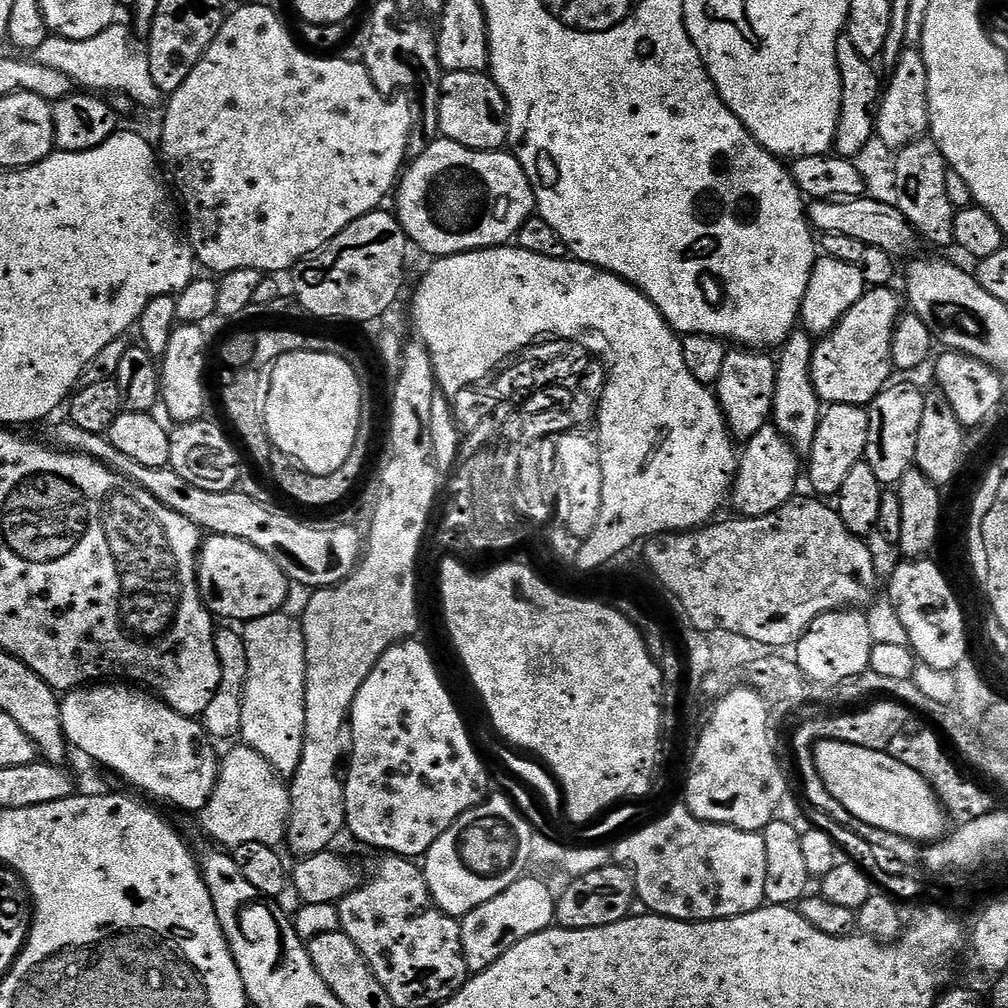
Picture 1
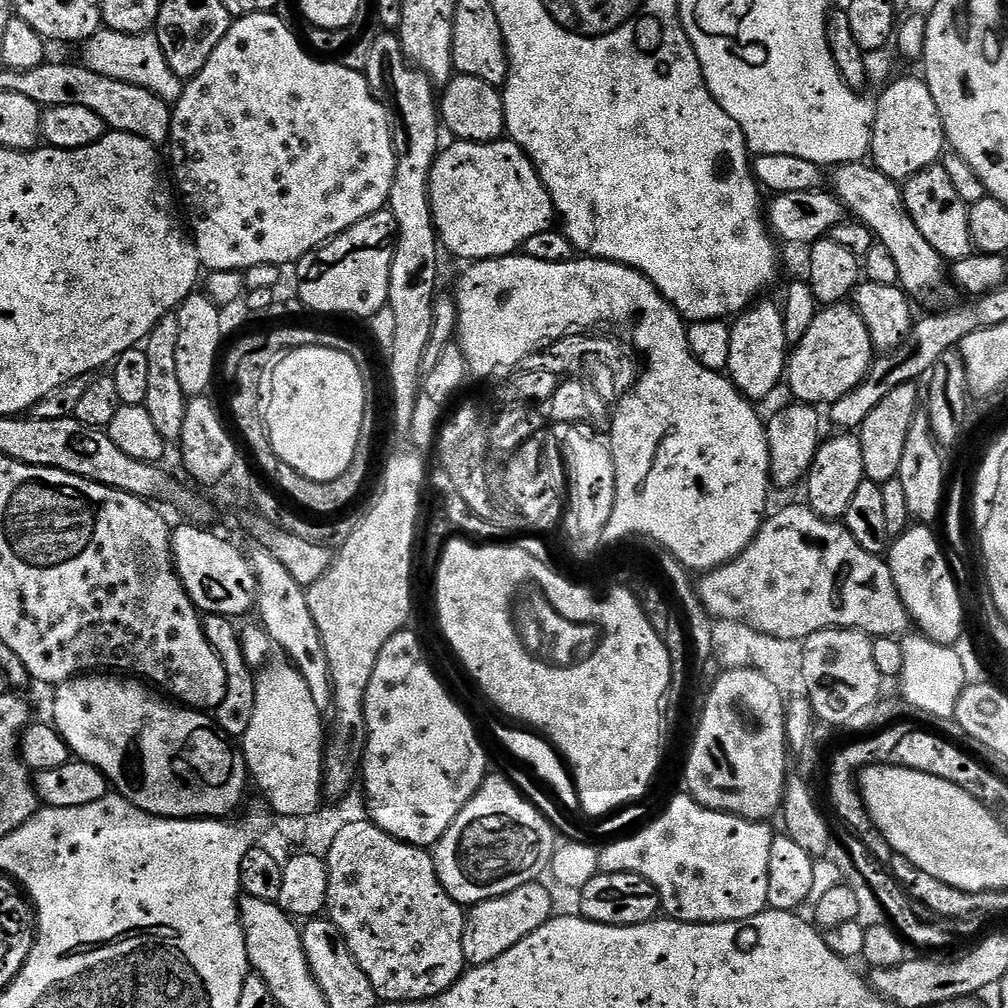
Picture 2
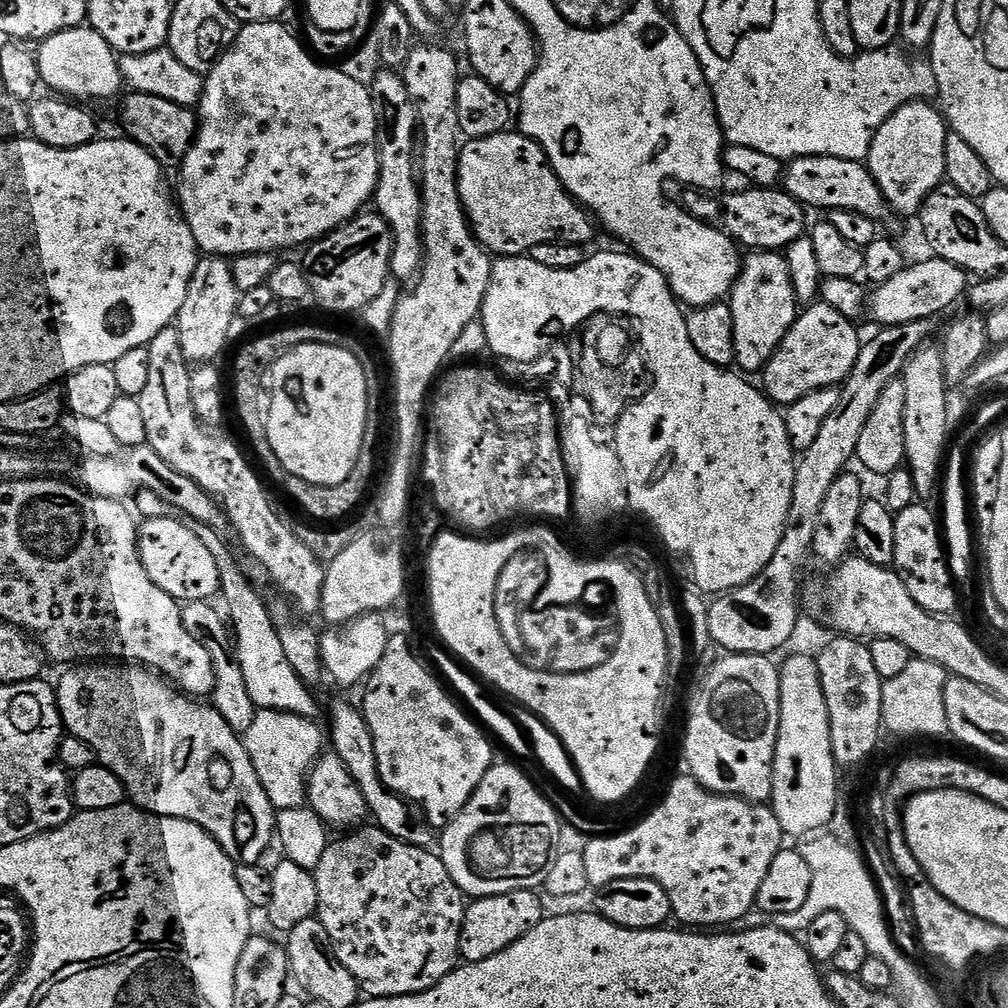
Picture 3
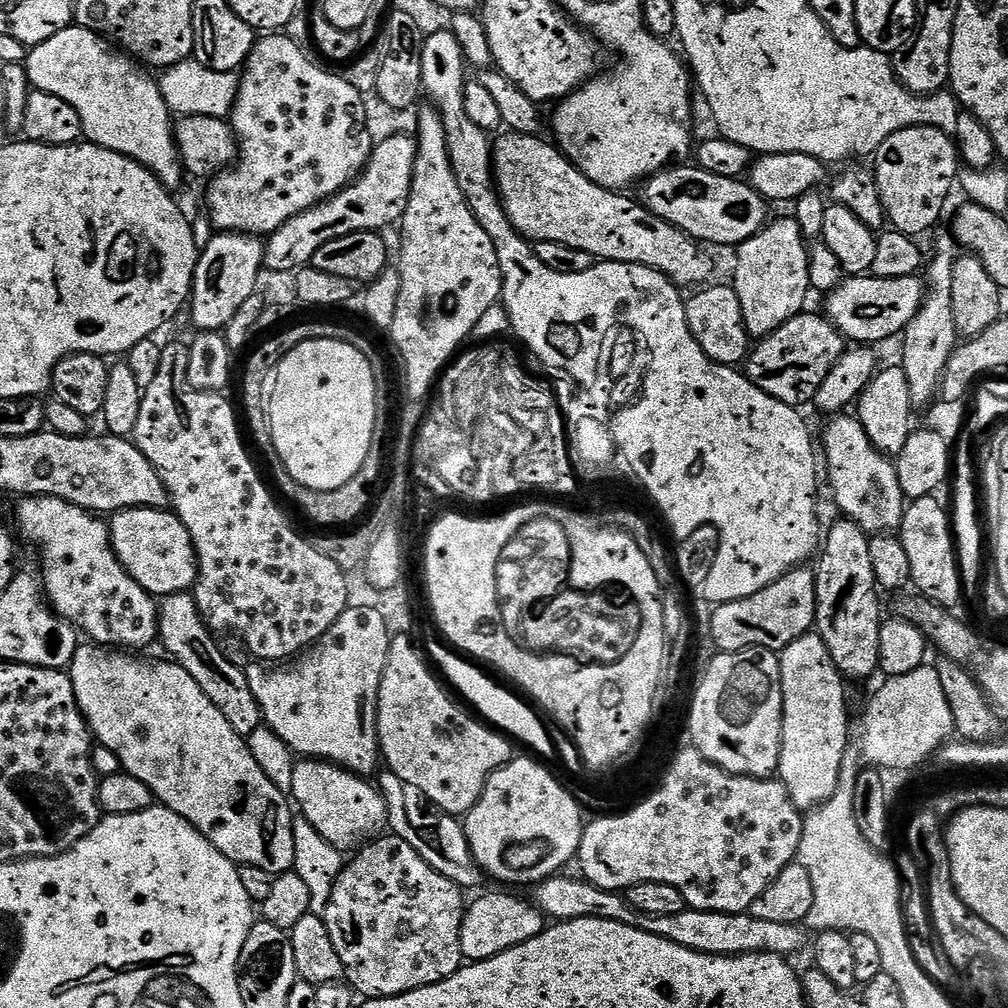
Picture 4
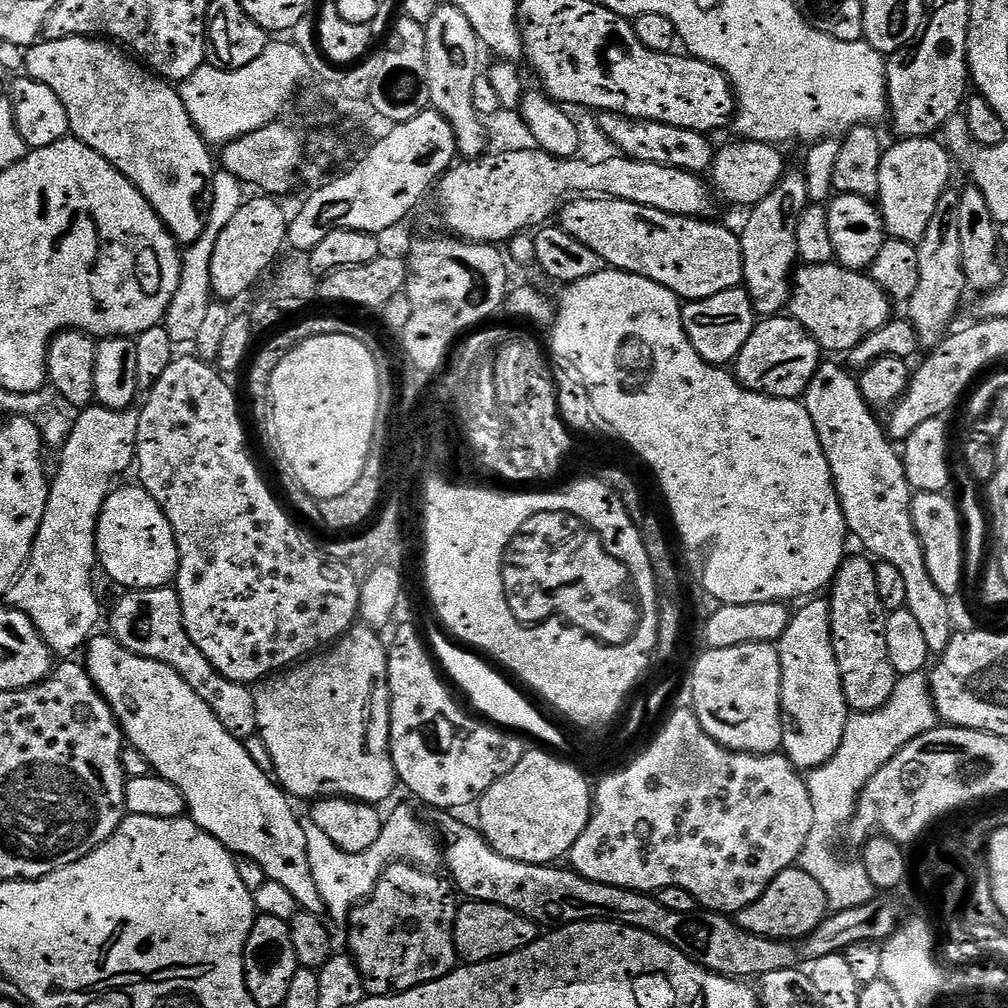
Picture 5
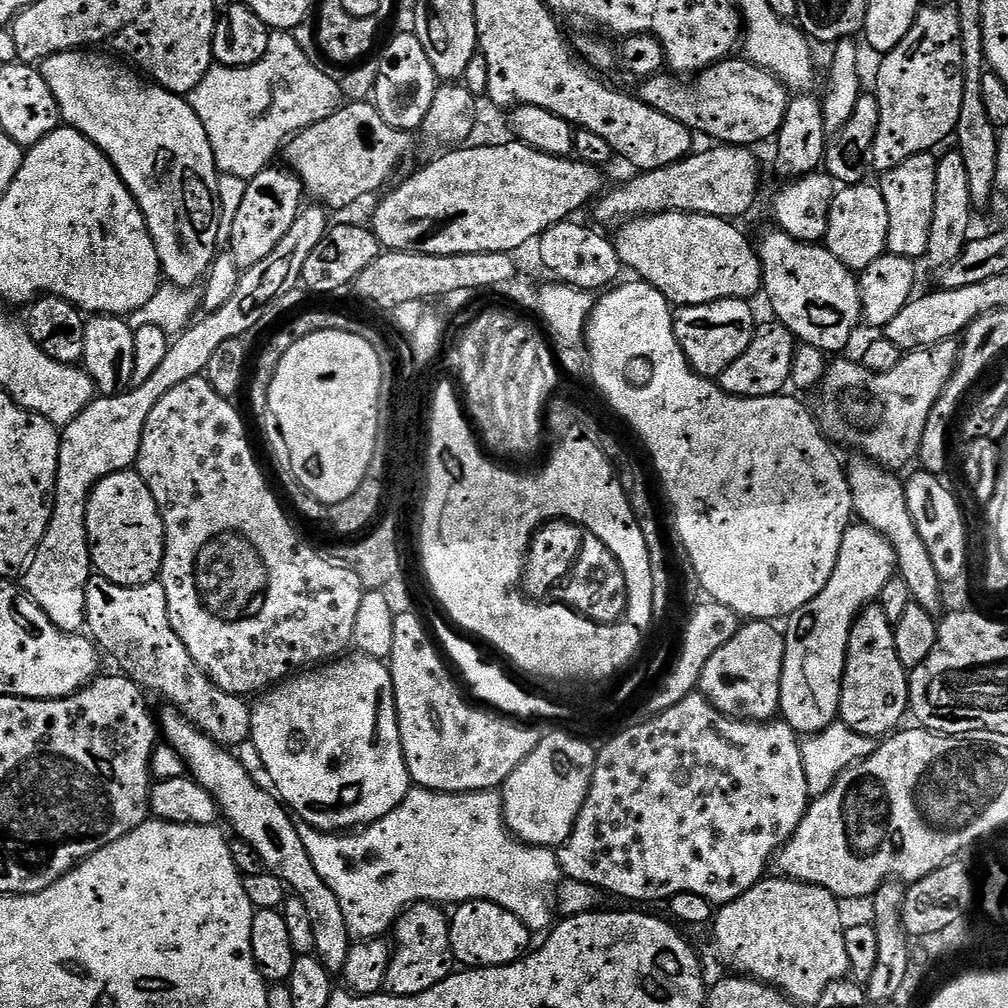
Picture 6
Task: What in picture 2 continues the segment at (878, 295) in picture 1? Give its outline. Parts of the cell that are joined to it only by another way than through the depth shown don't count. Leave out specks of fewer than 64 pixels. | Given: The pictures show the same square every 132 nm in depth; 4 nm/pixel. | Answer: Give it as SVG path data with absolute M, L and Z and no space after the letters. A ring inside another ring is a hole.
M841 302L821 307L817 311L814 322L810 322L810 330L789 351L786 369L786 388L792 391L791 399L802 404L813 406L831 406L838 398L850 394L866 378L874 359L874 349L870 330L866 330L866 322L851 303Z

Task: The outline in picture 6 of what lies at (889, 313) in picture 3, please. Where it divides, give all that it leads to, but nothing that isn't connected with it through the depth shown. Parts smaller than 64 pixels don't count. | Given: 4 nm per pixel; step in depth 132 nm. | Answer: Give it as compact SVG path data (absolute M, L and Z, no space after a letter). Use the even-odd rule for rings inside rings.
M779 230L768 232L758 240L760 257L760 275L762 277L763 295L768 295L772 303L772 312L777 321L789 328L801 344L818 346L826 354L840 354L852 340L856 327L862 324L862 294L857 273L847 268L827 246L820 244L803 244L801 240L790 238L790 234Z

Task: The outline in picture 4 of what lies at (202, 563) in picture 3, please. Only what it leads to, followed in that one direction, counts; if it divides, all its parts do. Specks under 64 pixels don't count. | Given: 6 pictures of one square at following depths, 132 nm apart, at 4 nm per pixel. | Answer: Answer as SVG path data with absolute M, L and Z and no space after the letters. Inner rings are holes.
M124 508L110 520L112 549L122 566L151 596L163 598L195 585L196 551L175 512L162 508Z

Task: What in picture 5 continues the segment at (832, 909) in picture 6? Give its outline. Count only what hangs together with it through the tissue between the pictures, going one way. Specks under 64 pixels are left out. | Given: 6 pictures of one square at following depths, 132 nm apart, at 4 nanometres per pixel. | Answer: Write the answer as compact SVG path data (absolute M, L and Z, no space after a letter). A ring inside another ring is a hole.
M798 866L782 870L770 886L758 898L758 902L750 902L750 906L735 913L734 919L746 930L759 936L768 936L772 940L798 940L803 941L805 936L811 934L824 917L829 915L828 895L818 886L818 882L810 874L806 874Z

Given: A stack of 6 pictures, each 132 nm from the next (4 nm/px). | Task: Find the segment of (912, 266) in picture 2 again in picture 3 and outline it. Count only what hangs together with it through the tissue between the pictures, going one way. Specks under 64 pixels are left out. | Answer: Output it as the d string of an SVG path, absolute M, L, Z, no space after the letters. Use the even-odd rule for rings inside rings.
M800 156L785 167L782 188L809 209L845 208L877 222L883 221L884 210L886 211L884 195L878 182L874 182L867 167L858 160L829 156Z

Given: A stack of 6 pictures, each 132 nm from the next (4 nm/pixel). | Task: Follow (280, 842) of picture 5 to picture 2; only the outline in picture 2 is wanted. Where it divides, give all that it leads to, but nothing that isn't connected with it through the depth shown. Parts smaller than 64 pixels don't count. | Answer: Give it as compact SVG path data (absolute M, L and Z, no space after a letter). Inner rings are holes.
M81 674L73 676L65 684L55 689L56 697L52 700L51 723L62 734L62 738L68 744L68 751L75 759L83 760L84 763L94 766L108 779L109 785L119 795L124 796L134 806L146 810L155 816L165 816L169 820L194 820L197 818L228 818L232 811L244 800L244 791L250 788L248 767L244 765L243 751L232 749L233 741L225 736L216 726L215 719L207 711L177 706L175 703L167 704L163 695L155 696L153 689L147 683L136 678L125 678L120 674Z

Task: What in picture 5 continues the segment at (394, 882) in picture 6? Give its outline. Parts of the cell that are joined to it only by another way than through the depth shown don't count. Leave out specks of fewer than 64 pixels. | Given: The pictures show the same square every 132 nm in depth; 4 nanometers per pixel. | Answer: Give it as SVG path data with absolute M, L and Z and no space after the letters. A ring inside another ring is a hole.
M396 808L392 813L387 813L378 840L362 853L347 853L339 849L310 816L301 817L300 825L302 834L306 836L310 870L316 875L327 915L340 922L347 921L357 904L368 899L388 865L407 862L417 866L436 866L432 864L441 863L442 860L442 848L437 837L430 828L428 833L427 826L408 808Z

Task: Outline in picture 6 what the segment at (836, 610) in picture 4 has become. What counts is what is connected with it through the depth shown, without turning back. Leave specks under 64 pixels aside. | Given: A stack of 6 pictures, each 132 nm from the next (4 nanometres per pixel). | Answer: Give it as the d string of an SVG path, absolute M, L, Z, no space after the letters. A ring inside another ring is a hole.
M879 602L869 604L868 607L860 611L850 630L848 649L846 650L846 666L840 691L839 723L850 726L850 730L854 730L862 736L891 737L905 723L905 721L903 722L904 715L907 717L910 712L908 703L909 675L909 669L904 668L901 660L898 659L898 650L894 646L894 626L890 622L890 618L886 618L886 613L882 611Z

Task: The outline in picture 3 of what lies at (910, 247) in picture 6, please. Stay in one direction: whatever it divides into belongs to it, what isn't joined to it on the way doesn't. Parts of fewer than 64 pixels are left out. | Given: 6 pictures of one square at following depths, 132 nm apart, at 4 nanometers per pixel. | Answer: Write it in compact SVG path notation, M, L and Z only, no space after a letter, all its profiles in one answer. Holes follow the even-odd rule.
M912 100L902 106L874 134L874 142L868 151L866 167L878 182L885 203L904 216L915 217L926 198L946 177L946 138L950 129L935 103Z

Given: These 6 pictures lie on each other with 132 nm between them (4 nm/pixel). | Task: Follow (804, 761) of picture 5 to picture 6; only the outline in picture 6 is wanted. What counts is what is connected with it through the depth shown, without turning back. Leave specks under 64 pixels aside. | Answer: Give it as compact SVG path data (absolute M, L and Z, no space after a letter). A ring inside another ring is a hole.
M853 523L842 538L842 550L830 582L806 606L787 617L788 629L785 627L782 632L784 665L779 715L801 737L813 736L837 723L850 630L860 611L879 601L886 582L897 572L894 546L869 524Z

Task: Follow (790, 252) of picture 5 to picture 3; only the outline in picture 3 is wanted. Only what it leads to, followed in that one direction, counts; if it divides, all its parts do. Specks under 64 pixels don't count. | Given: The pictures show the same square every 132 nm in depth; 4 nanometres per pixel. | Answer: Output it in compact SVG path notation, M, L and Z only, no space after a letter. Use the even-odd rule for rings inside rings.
M776 250L749 251L743 257L740 273L732 286L730 303L734 318L735 367L744 374L759 373L770 362L798 315L787 255Z

